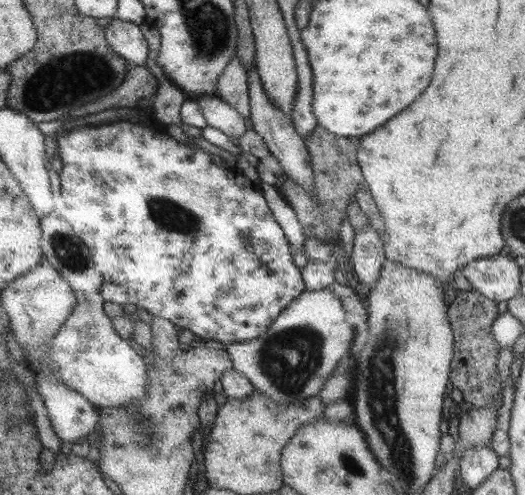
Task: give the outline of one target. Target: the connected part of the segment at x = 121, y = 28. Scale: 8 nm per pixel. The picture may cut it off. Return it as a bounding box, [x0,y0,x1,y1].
[105,17,148,67]

